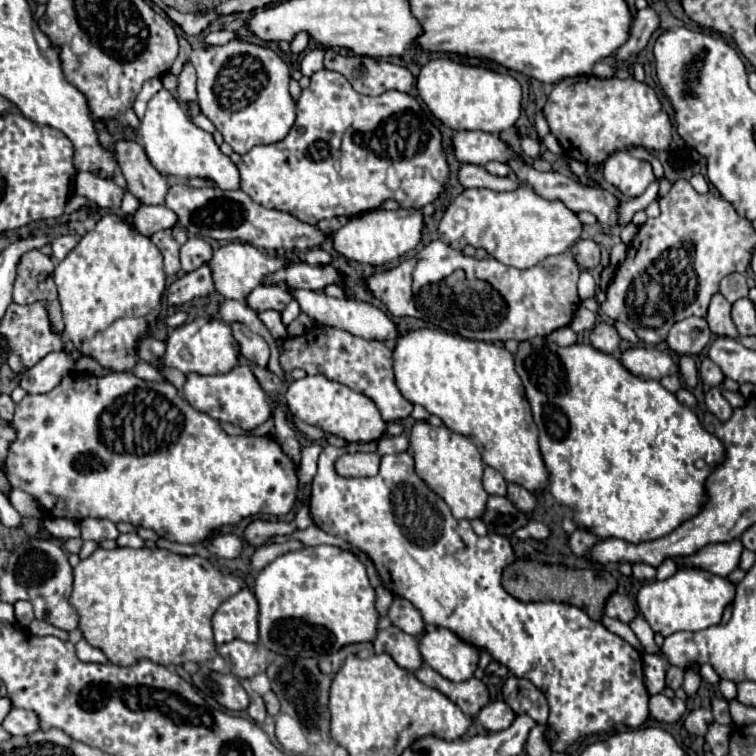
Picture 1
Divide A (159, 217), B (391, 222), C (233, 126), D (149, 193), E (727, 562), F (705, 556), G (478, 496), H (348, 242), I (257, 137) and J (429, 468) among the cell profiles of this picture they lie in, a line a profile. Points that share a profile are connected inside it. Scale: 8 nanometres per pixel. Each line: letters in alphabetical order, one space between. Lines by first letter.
A
B H
C I
D
E F
G J

